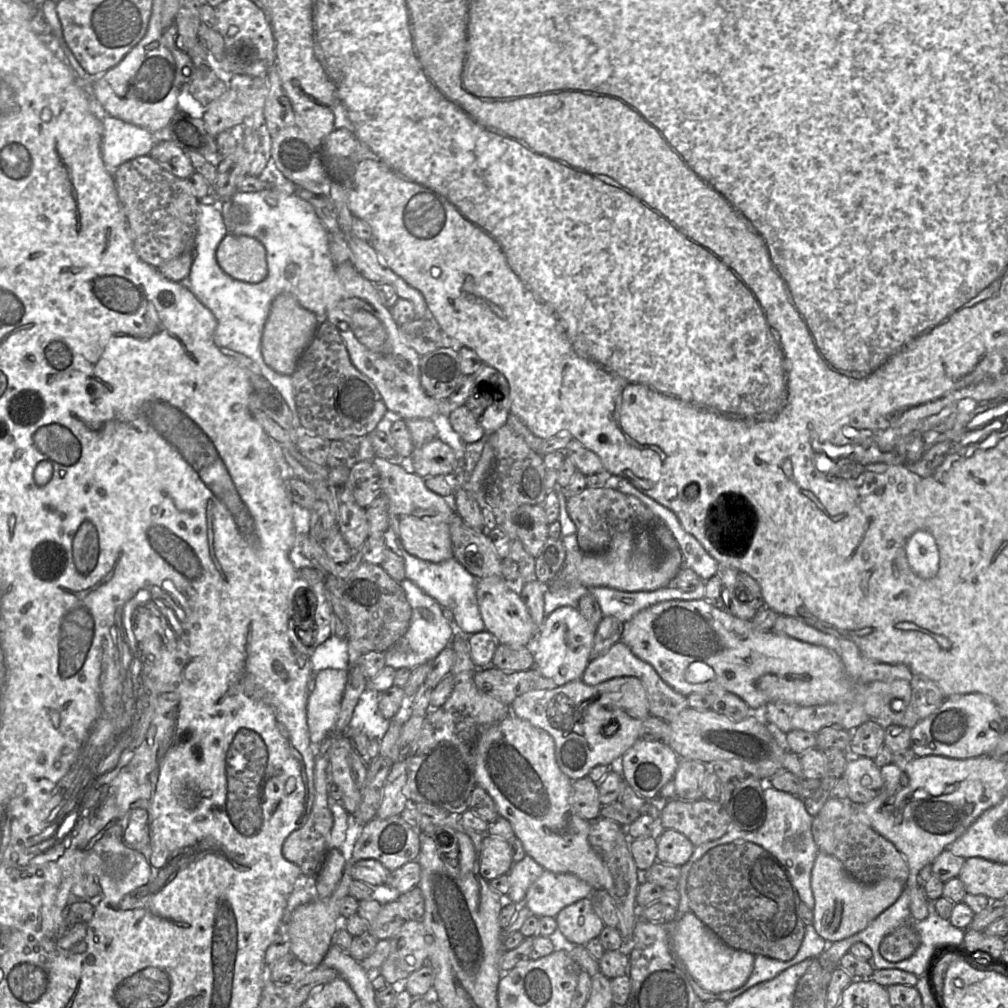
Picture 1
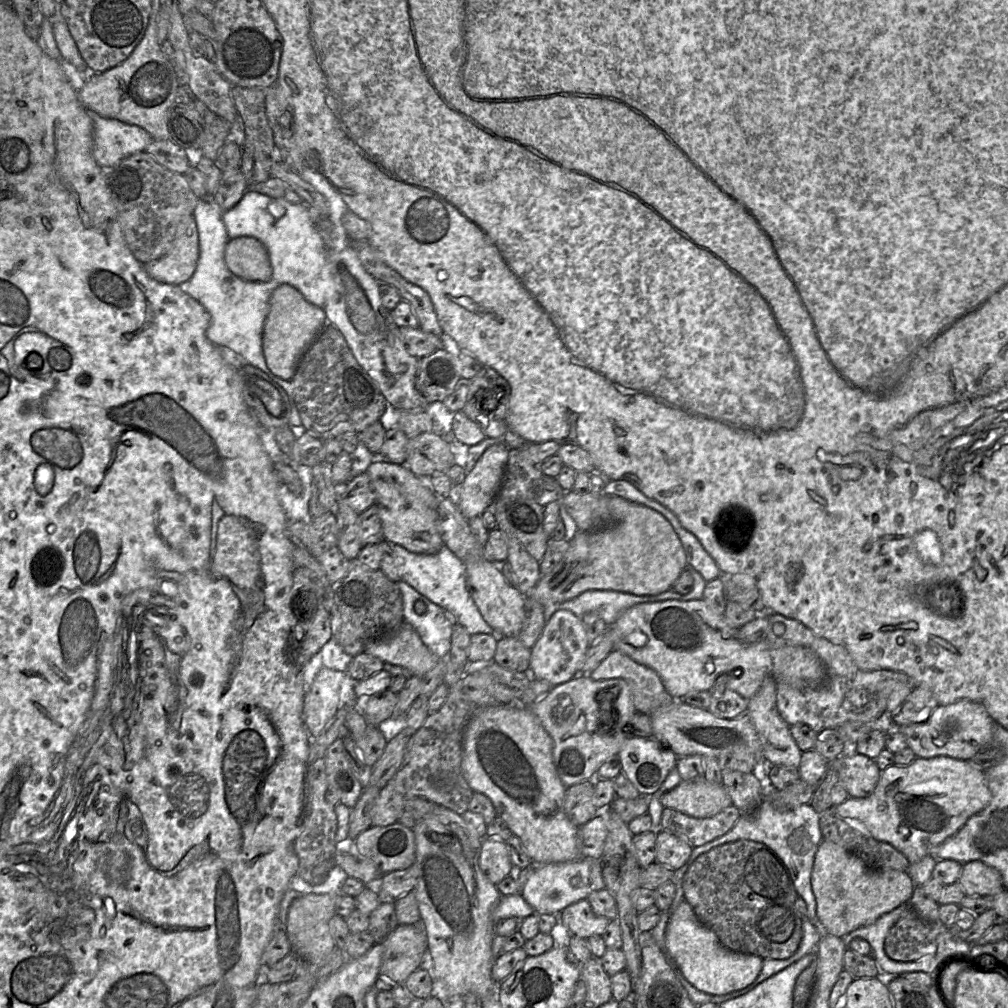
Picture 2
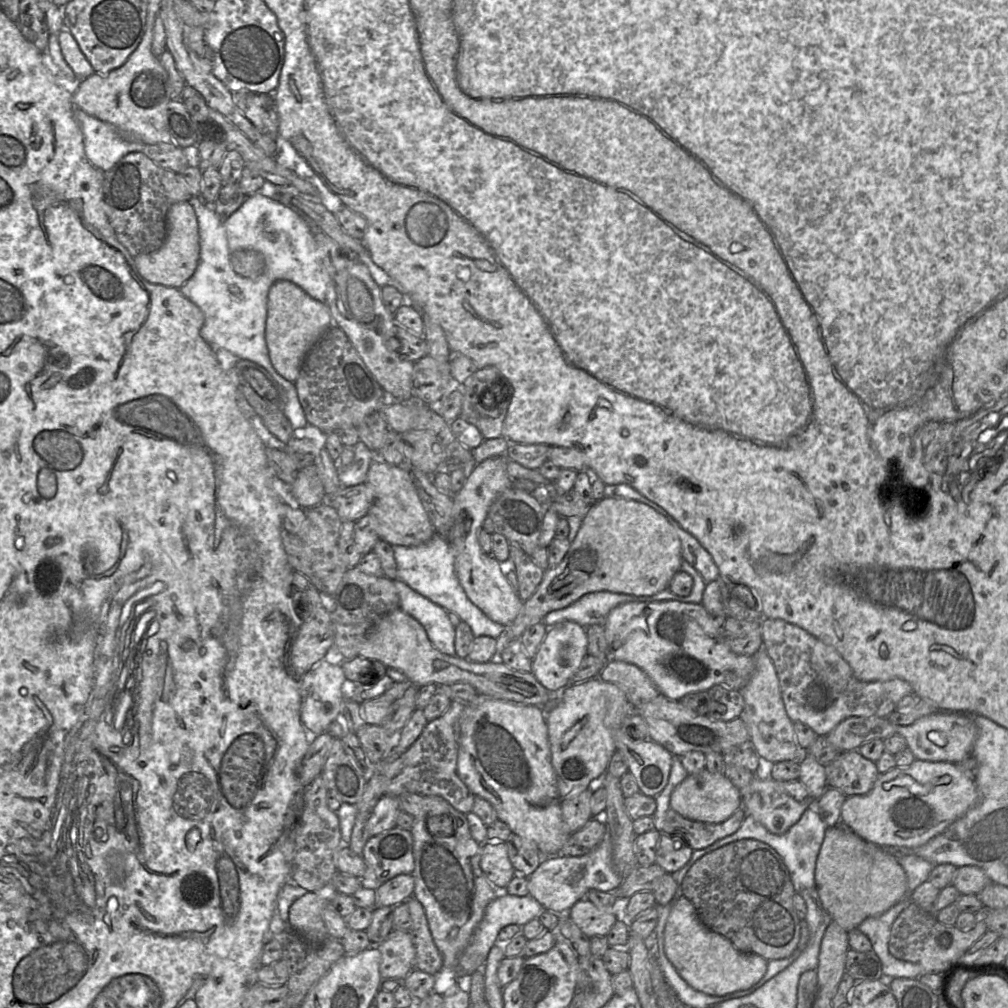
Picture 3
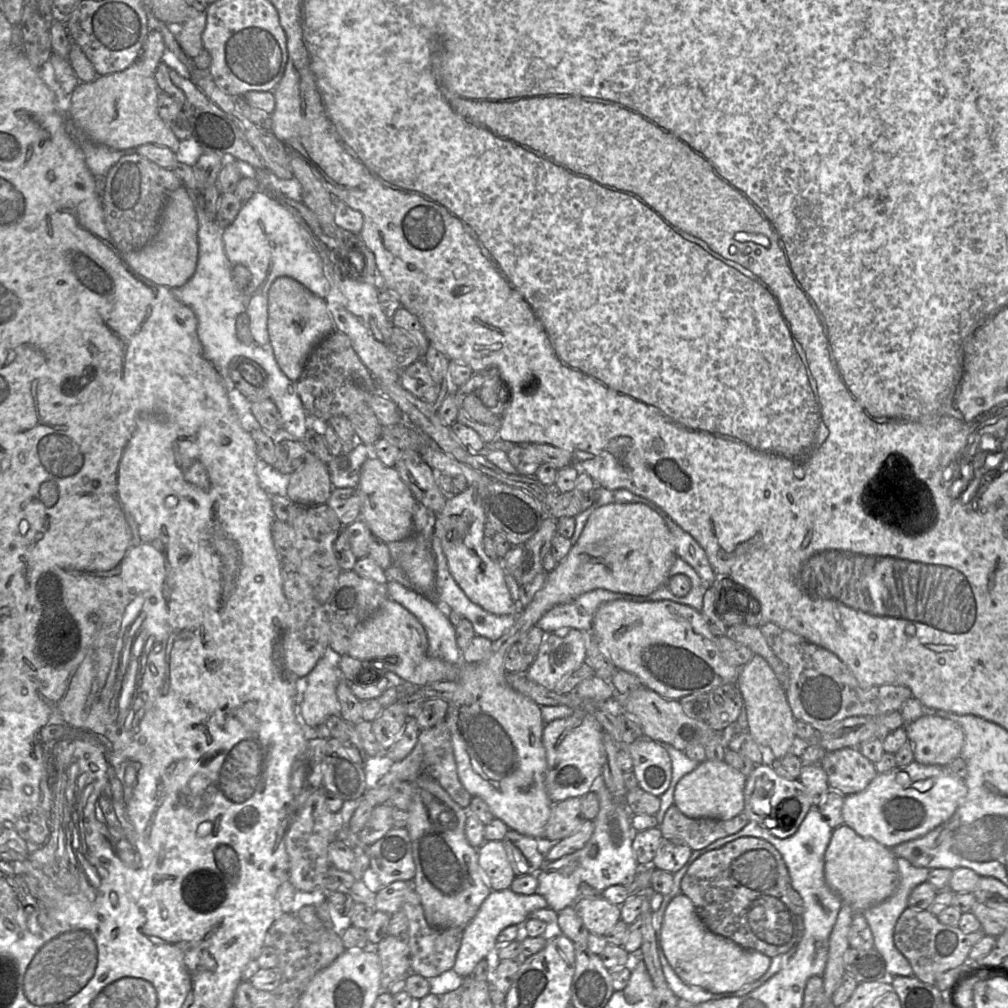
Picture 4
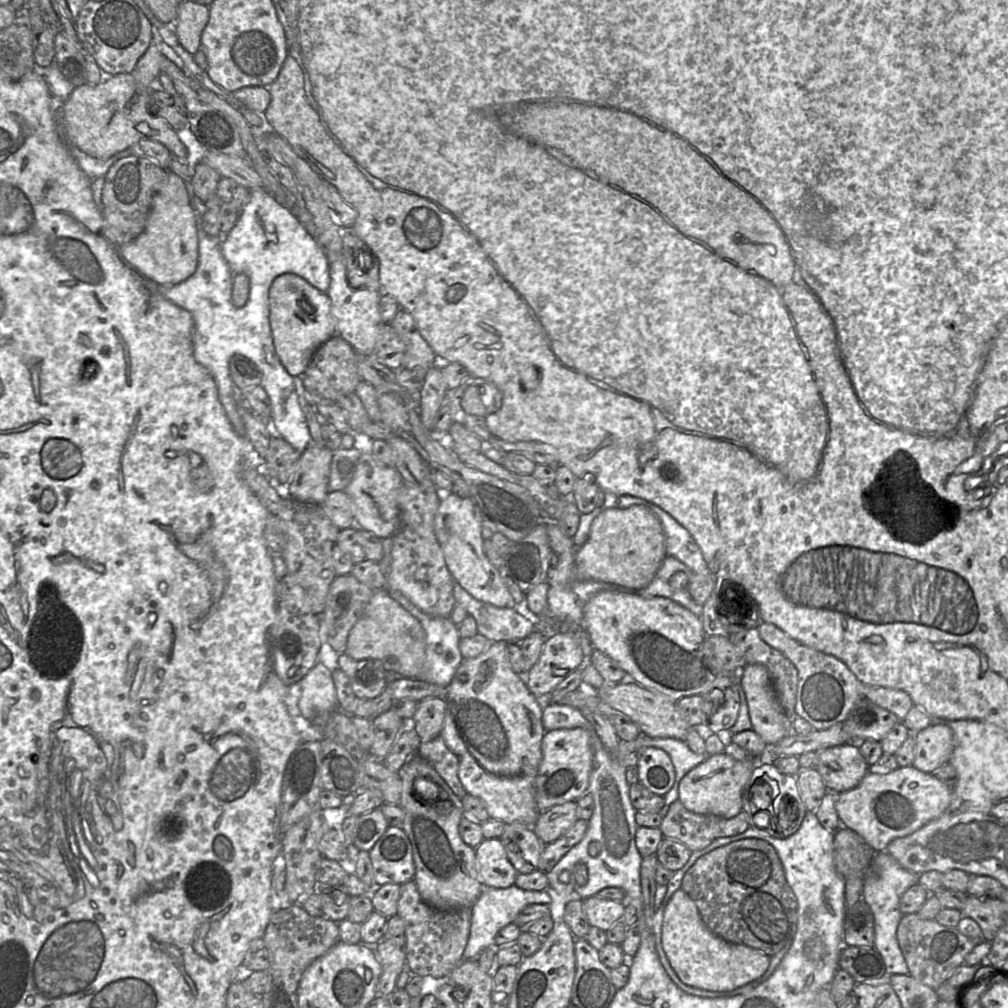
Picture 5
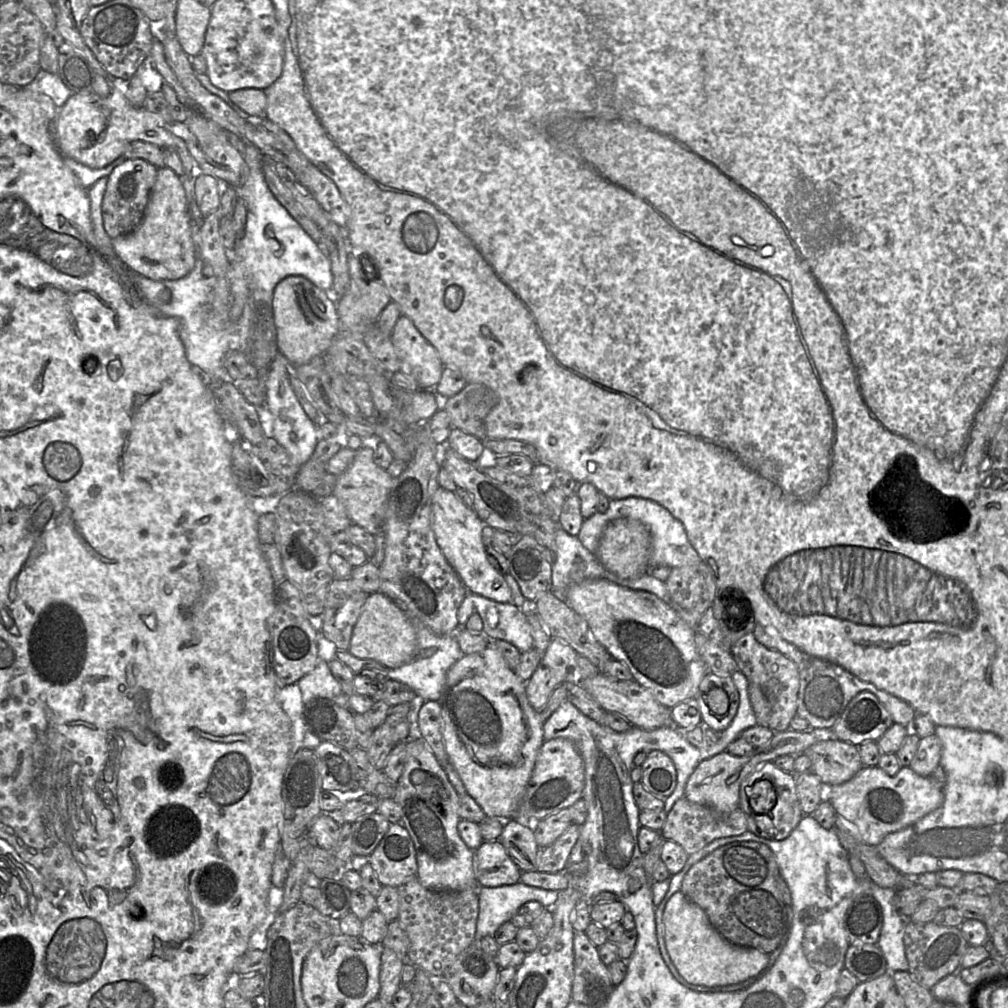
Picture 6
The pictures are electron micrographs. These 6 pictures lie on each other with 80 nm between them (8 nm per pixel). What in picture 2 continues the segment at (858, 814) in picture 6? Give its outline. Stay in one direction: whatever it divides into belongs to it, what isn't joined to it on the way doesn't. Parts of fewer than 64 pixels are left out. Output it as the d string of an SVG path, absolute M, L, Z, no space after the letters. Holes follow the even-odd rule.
M948 756L918 758L908 766L893 764L881 771L874 792L865 798L848 797L834 809L834 814L853 824L858 824L869 836L886 842L901 852L910 864L931 855L935 848L952 837L967 820L983 810L991 800L986 771L982 771L969 761Z

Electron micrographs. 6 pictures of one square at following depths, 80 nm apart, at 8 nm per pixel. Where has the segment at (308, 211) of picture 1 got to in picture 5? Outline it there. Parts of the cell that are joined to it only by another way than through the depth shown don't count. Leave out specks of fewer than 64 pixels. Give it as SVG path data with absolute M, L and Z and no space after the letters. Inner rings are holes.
M262 188L250 189L248 203L221 242L205 233L202 222L197 224L197 237L198 264L194 274L179 284L159 285L158 290L165 299L191 314L194 320L193 356L212 375L219 400L235 433L246 436L233 397L229 360L241 354L254 362L261 372L261 387L271 401L269 422L273 432L303 453L312 441L297 395L296 378L301 377L291 376L276 353L269 319L269 289L277 276L293 273L327 292L330 286L327 255L291 210ZM240 273L249 278L249 296L244 306L236 308L231 301L232 278L233 274Z

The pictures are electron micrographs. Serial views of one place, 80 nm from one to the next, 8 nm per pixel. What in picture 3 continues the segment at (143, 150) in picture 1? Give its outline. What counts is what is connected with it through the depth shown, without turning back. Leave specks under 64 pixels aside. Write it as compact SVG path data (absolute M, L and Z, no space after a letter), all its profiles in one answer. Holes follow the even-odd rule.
M75 109L75 118L83 133L86 157L103 173L109 171L125 155L141 152L146 145L122 135L112 124L81 109Z

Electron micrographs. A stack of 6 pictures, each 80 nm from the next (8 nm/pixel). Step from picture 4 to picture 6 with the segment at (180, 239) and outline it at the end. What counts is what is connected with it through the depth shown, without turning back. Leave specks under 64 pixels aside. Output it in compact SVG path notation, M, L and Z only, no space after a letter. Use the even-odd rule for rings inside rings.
M169 167L158 168L144 217L131 233L113 238L112 248L131 272L155 281L177 280L195 266L188 203L180 177Z

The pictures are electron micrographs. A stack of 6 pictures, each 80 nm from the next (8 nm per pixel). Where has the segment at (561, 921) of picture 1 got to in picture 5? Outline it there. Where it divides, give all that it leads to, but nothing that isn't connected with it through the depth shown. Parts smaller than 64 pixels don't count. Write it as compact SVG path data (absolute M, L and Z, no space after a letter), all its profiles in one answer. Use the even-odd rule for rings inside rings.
M591 896L583 900L583 911L590 926L609 930L621 921L625 906L621 902Z

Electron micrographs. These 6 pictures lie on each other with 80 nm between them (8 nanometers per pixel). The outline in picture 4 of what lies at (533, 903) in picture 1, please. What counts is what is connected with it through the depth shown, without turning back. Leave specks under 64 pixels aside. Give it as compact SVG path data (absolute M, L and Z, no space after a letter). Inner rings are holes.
M601 775L594 779L590 790L599 798L599 812L592 820L594 831L590 840L574 853L555 861L546 861L536 874L538 880L536 893L543 896L548 907L557 913L568 906L573 906L579 898L586 898L581 897L579 888L581 883L585 882L599 891L604 891L613 885L629 885L641 868L632 847L636 831L632 827L632 814L626 806L625 799L614 797ZM593 845L598 846L596 857L589 856Z

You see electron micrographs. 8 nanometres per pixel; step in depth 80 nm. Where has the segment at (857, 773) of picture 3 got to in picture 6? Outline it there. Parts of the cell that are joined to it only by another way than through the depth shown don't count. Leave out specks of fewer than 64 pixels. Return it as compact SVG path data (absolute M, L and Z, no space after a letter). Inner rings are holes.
M836 738L820 740L803 754L812 762L812 773L826 787L849 781L864 767L858 746Z

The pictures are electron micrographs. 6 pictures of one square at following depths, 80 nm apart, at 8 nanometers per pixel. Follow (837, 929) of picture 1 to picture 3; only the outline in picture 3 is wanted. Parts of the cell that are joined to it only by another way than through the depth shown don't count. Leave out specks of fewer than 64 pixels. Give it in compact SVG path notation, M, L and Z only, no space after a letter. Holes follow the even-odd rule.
M837 825L826 830L815 869L815 882L823 908L845 931L849 932L866 918L880 915L907 894L907 878L893 850L880 847L859 837L852 830Z

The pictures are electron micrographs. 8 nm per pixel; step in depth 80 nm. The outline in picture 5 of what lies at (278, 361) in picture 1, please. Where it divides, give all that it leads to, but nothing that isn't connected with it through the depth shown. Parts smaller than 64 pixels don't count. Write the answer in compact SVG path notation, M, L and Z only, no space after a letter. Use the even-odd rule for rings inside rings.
M293 273L277 276L269 289L270 326L276 353L293 377L302 377L315 351L337 334L327 292L312 286Z

